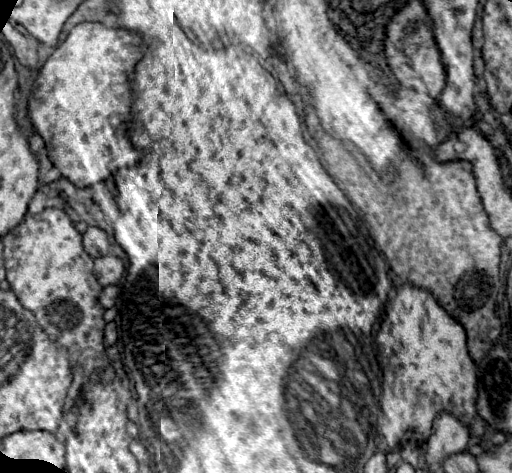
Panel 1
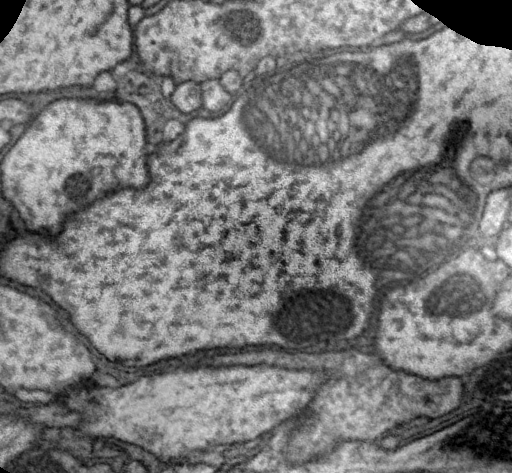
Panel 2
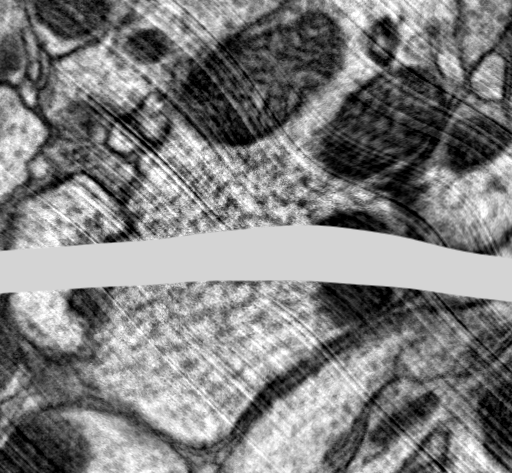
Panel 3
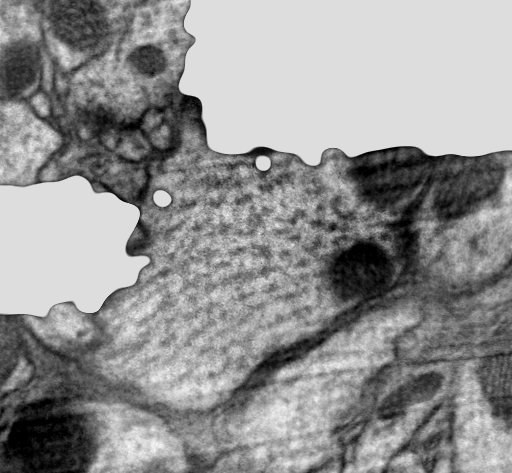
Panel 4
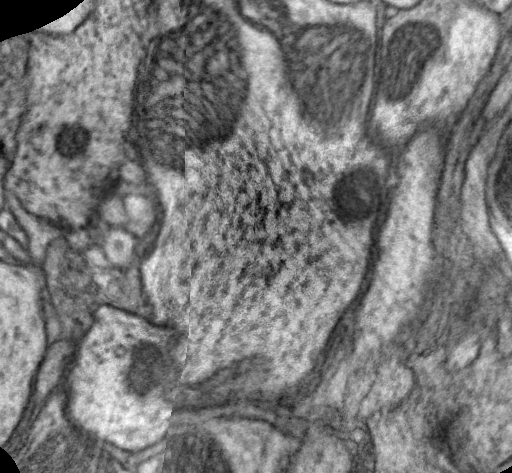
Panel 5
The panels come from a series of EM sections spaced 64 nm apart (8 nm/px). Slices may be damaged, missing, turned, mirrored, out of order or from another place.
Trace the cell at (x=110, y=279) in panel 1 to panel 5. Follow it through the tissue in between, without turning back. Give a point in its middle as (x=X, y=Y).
(x=142, y=217)

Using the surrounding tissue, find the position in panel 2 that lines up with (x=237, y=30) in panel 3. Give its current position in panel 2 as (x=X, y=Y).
(x=329, y=50)

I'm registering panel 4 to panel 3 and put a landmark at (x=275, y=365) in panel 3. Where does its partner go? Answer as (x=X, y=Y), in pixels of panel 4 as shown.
(x=280, y=335)

